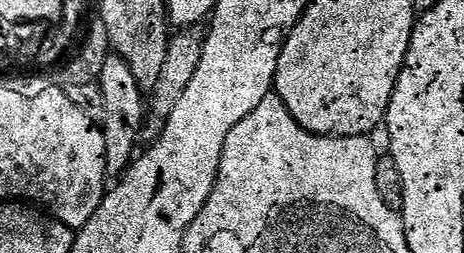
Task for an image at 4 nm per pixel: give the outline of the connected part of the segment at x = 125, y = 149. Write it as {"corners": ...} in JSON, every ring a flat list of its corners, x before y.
{"corners":[[111,53,107,57,99,84,103,97,106,98,104,102,106,119,103,122,105,144,107,145,105,174,109,177,113,177,113,175,121,177,128,172,138,154,137,130,141,131,146,126,147,99,141,90,139,81,135,81,135,73,131,73,131,65,127,65,127,61,123,61,123,57,116,53]]}

